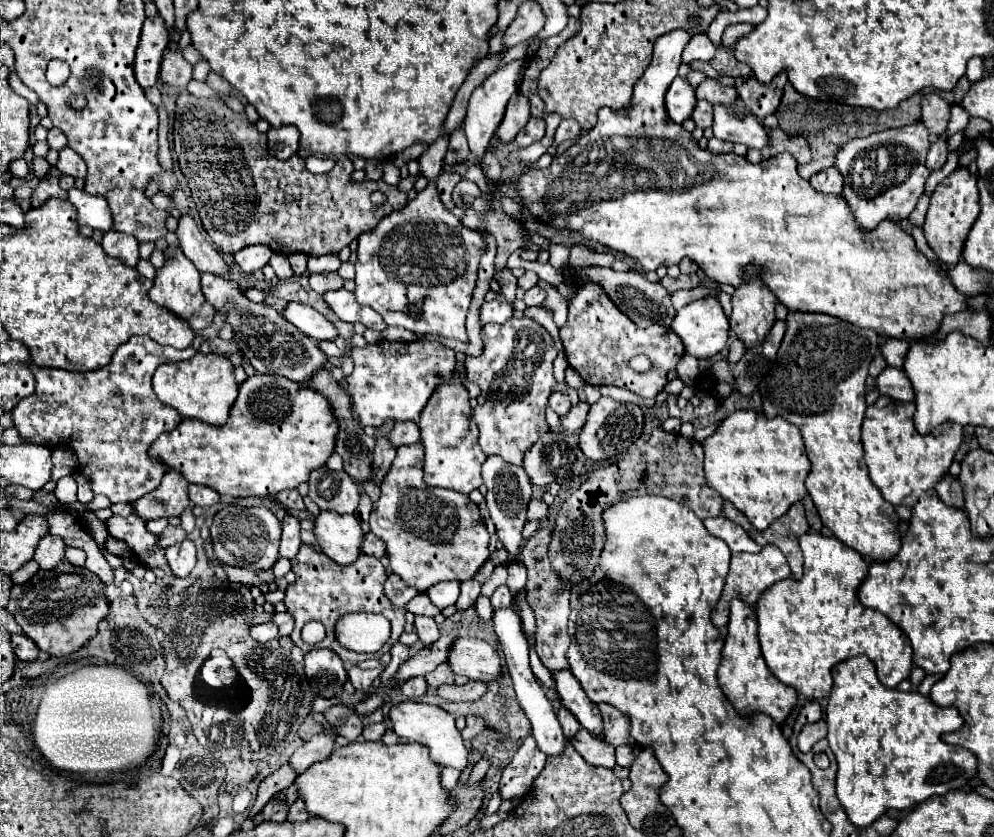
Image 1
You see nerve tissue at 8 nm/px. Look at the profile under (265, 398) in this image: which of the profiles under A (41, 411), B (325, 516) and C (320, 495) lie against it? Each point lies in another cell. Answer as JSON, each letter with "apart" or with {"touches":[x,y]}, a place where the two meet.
{"A":{"touches":[155,440]},"B":"apart","C":{"touches":[313,469]}}

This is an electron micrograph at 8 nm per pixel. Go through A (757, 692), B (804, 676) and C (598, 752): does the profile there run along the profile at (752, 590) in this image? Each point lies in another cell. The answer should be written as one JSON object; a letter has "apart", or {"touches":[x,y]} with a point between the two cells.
{"A":{"touches":[732,600]},"B":{"touches":[769,586]},"C":"apart"}

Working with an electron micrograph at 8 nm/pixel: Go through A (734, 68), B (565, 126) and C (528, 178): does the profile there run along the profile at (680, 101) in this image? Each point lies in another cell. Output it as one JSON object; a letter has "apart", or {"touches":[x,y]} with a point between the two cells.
{"A":"apart","B":"apart","C":{"touches":[665,106]}}

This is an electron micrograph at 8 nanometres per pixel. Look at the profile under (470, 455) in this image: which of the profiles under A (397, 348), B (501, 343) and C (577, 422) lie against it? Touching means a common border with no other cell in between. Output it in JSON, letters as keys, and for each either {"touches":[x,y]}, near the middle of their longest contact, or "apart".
{"A":{"touches":[433,393]},"B":{"touches":[478,433]},"C":"apart"}

